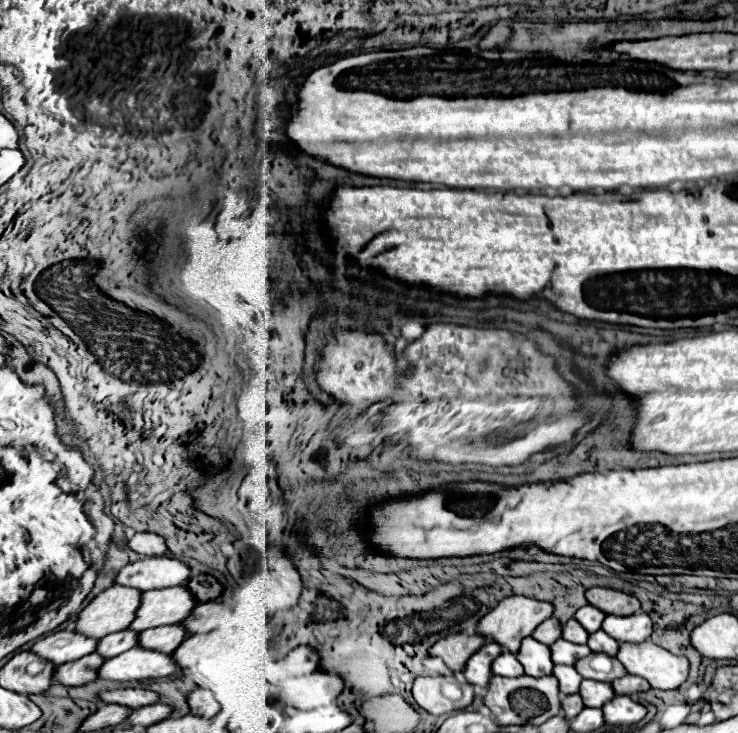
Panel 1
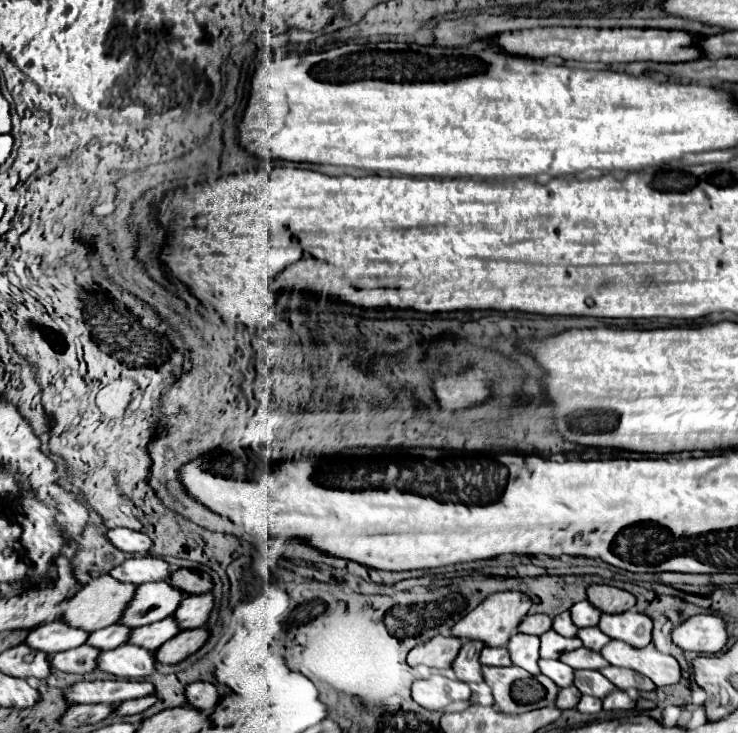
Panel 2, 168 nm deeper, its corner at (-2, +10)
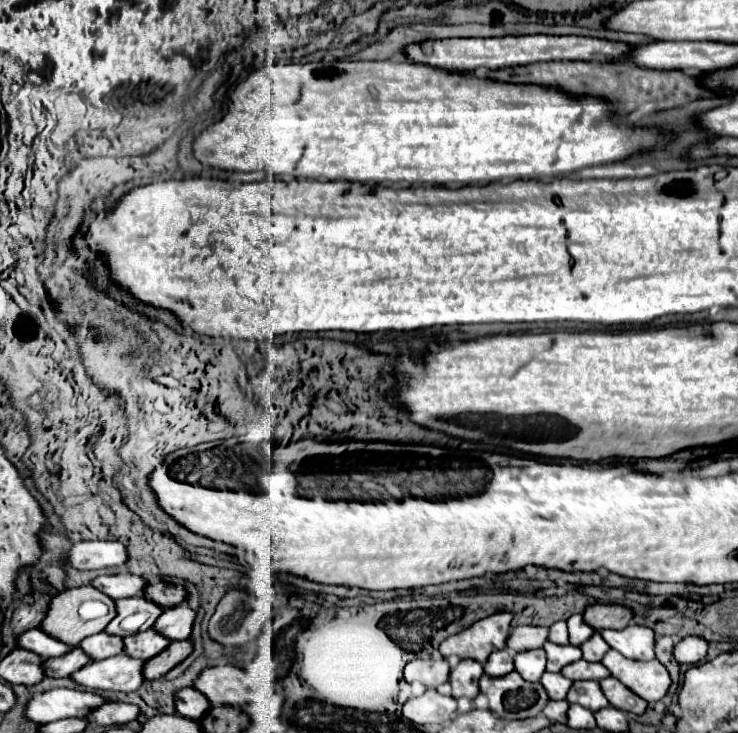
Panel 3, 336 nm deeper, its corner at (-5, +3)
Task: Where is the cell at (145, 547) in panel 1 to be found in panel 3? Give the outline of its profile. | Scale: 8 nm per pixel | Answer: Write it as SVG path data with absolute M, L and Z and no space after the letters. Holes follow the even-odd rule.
M109 540L77 542L67 552L69 566L75 570L101 570L127 562L127 550L123 544Z

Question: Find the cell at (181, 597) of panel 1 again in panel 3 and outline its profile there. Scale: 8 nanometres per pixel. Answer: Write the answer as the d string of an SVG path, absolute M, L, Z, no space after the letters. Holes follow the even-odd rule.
M141 596L137 598L123 598L115 600L115 618L105 626L107 634L113 636L130 636L137 632L142 632L151 628L153 620L163 612L161 606L143 600Z

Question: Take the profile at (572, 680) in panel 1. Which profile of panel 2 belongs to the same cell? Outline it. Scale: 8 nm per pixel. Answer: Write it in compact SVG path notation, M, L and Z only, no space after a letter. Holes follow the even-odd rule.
M540 659L540 669L558 687L570 687L574 683L574 669L558 659Z

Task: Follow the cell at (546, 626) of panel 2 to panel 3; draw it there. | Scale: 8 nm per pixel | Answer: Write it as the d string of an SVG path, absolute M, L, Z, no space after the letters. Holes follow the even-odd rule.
M517 626L513 628L513 634L509 634L507 638L507 648L513 654L541 648L547 642L547 634L549 628L543 626Z

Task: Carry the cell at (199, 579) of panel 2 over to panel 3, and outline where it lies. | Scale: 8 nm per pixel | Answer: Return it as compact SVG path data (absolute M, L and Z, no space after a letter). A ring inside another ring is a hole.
M159 580L159 582L153 582L153 584L145 586L143 598L155 602L161 608L171 608L171 606L177 606L179 602L185 600L185 590L181 586Z

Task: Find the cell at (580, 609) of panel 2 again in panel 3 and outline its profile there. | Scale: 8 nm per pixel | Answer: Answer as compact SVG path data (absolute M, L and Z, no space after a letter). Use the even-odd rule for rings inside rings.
M575 614L567 620L569 624L569 642L573 646L581 646L583 642L587 642L591 636L593 636L593 630L583 622L583 616L581 614Z

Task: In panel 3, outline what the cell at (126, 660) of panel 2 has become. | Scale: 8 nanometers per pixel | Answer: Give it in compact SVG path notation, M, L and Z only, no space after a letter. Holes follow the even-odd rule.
M125 652L97 660L73 672L69 678L93 692L111 690L111 692L135 692L143 684L143 662L127 656Z

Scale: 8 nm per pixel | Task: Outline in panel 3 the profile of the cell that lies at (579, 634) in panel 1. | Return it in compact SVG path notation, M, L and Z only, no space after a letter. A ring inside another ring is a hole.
M555 622L549 628L549 642L553 642L553 644L569 644L569 640L567 640L567 624L565 622Z

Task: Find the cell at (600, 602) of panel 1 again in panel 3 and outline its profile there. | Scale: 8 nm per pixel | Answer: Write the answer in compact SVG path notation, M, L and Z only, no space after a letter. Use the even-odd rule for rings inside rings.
M593 604L585 610L583 618L585 618L585 624L589 624L595 632L601 632L607 628L623 630L631 622L633 612L621 604Z

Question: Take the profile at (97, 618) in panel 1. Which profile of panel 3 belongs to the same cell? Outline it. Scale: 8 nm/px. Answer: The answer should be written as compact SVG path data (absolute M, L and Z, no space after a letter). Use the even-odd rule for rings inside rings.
M81 586L81 588L63 590L57 596L53 596L49 600L49 610L45 614L45 620L41 622L39 628L45 630L51 638L57 638L65 644L77 646L83 638L101 632L113 616L115 616L115 608L113 608L113 600L109 596L105 596L103 592L97 592L95 588ZM85 600L105 602L109 606L109 614L105 614L103 618L87 620L87 622L81 620L77 614L77 608Z

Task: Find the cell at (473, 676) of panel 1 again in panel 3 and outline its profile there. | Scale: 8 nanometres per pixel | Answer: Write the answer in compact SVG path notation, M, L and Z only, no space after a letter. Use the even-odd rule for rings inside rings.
M461 660L451 670L451 686L453 686L453 698L469 698L473 700L479 694L479 678L483 676L483 666L475 660Z

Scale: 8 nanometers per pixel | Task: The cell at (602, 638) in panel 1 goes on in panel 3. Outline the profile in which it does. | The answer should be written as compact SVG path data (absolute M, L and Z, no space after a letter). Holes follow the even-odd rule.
M595 632L595 636L591 636L591 638L581 646L581 650L583 650L583 658L585 658L587 662L601 662L603 656L607 654L607 650L609 650L609 644L601 638L599 632Z

